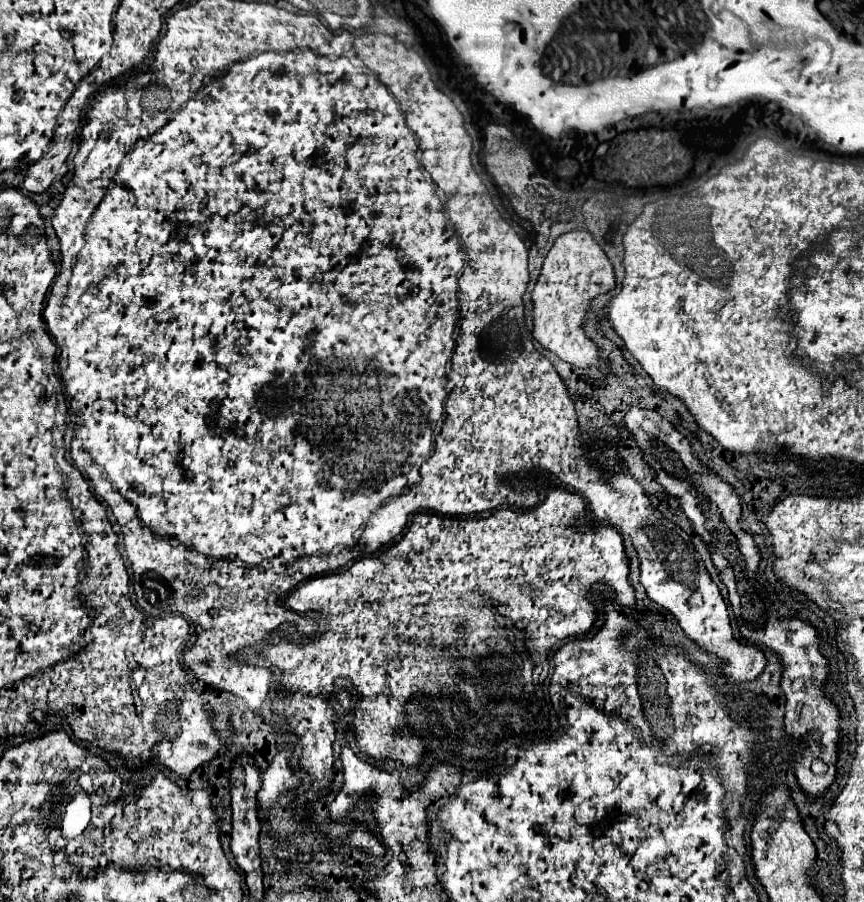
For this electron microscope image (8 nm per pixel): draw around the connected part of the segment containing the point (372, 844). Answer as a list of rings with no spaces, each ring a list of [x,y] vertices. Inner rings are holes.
[[[365,828],[355,830],[355,832],[349,836],[349,842],[351,842],[351,846],[357,846],[357,848],[361,848],[361,850],[367,850],[367,852],[373,854],[373,856],[383,856],[381,846],[377,846],[377,838],[373,838]]]

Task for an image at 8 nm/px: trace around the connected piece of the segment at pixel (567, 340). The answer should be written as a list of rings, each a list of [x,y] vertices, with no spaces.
[[[571,230],[561,234],[539,274],[539,280],[531,292],[533,300],[533,336],[535,340],[549,352],[557,354],[561,360],[575,364],[575,366],[597,366],[603,372],[609,372],[605,362],[597,356],[597,346],[581,332],[585,314],[591,306],[591,300],[597,294],[609,292],[615,286],[615,274],[609,258],[601,250],[601,246],[593,240],[591,232],[587,230]]]

